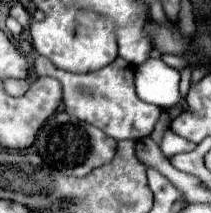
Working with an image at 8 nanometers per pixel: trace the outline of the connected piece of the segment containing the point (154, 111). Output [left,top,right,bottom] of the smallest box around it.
[32,57,160,141]

